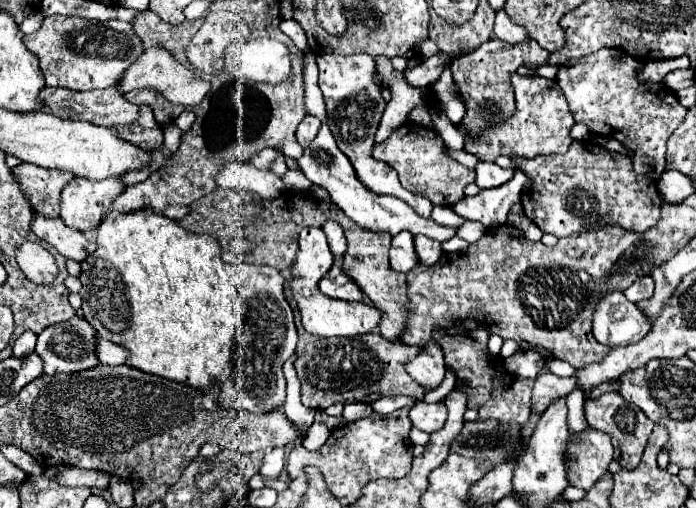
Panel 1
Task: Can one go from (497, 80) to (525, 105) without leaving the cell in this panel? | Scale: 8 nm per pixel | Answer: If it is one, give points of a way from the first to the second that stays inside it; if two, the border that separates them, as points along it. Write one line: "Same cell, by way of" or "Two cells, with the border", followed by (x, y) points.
Two cells, with the border (470, 137), (474, 137), (475, 134), (487, 129), (489, 126), (512, 118), (515, 111), (515, 93), (511, 76), (516, 73)

